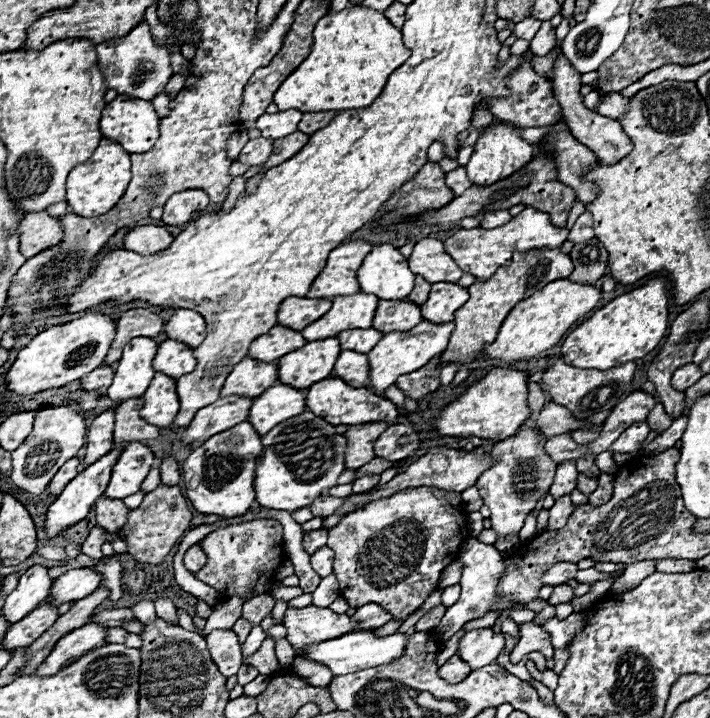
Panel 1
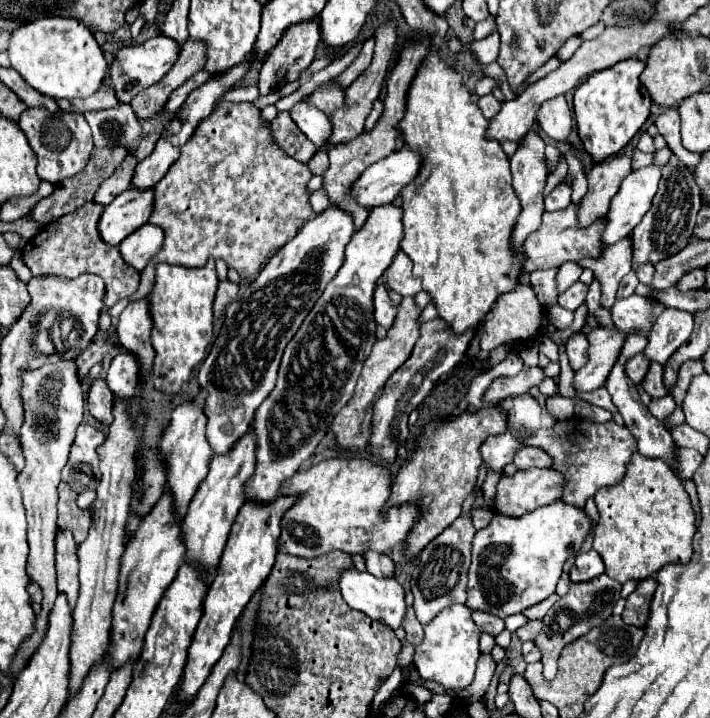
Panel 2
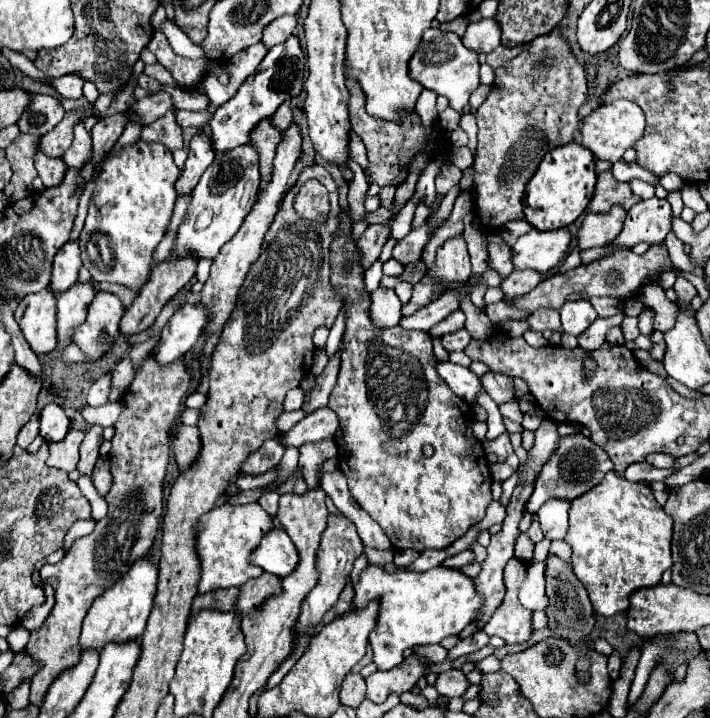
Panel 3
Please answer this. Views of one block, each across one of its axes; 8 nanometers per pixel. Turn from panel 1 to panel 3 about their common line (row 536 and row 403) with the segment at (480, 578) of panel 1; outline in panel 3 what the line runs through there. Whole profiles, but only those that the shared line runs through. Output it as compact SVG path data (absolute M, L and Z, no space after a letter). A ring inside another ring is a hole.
M438 362L436 368L438 368L440 378L464 402L472 404L478 398L478 394L482 392L480 378L470 368L464 368L464 366L458 366L458 364L452 364L452 362Z

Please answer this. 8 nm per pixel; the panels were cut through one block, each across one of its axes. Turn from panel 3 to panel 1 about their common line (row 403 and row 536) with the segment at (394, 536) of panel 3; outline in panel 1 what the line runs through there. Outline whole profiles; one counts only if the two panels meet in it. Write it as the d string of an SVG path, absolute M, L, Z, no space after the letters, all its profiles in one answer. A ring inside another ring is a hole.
M420 486L378 498L376 502L346 514L328 532L328 546L336 550L334 570L340 582L340 594L352 608L360 608L364 602L380 602L380 606L394 614L394 620L402 620L422 606L424 600L438 588L440 572L456 560L456 550L460 548L460 542L468 538L468 534L460 492Z

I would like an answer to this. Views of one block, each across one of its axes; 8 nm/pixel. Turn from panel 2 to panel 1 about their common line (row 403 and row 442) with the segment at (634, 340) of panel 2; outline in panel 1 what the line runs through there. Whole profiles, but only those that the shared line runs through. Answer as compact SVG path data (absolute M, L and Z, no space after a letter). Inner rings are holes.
M636 422L632 424L630 428L626 428L618 438L616 442L610 446L612 452L628 452L628 454L636 454L642 446L642 442L646 440L650 428L646 422Z

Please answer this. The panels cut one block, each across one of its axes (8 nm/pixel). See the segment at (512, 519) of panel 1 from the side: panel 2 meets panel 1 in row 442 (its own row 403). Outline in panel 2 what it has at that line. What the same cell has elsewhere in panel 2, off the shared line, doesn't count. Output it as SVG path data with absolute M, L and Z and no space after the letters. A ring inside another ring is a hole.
M530 394L504 398L498 402L498 408L506 412L506 430L496 436L488 436L482 444L482 458L488 470L502 472L502 468L512 462L514 454L524 446L532 444L542 448L552 458L552 468L564 476L564 492L560 496L562 502L572 504L576 508L584 508L586 500L596 494L602 486L618 484L630 462L630 456L636 452L636 440L626 426L618 426L614 420L596 424L582 418L574 420L554 420L546 406L532 398Z

